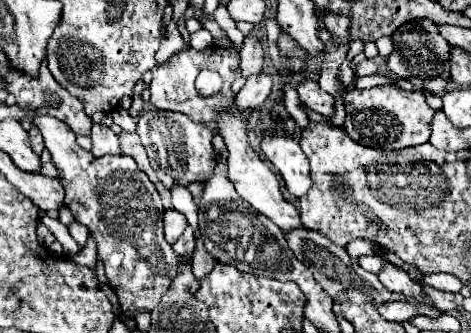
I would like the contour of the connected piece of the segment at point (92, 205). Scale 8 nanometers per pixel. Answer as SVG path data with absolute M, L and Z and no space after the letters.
M41 115L33 121L43 133L45 147L53 155L53 163L59 169L61 185L67 193L67 207L77 223L89 229L89 235L97 241L97 259L105 267L105 277L119 297L121 311L135 317L137 311L153 311L163 293L167 293L183 257L163 237L163 203L149 181L149 177L137 167L129 155L105 155L93 157L77 145L71 129L51 117Z

